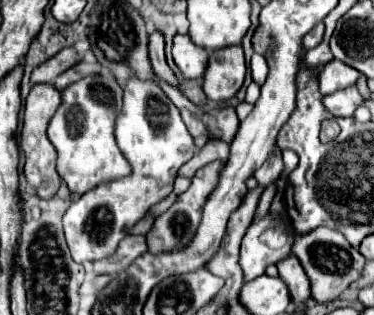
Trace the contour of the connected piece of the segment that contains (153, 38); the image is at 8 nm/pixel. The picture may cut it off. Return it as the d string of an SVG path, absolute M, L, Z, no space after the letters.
M154 30L148 36L148 56L150 56L150 64L152 64L154 74L158 74L162 80L178 86L178 80L172 74L172 70L164 58L164 34L160 30Z

